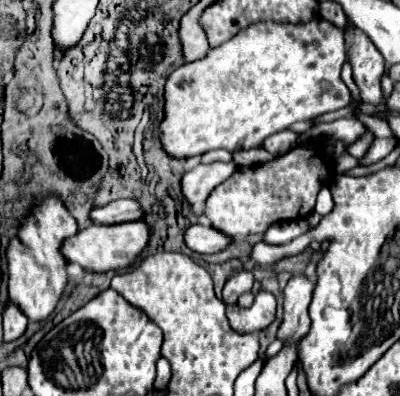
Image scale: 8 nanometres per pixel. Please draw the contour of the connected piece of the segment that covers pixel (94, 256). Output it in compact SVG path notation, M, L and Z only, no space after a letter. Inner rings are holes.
M130 221L130 223L118 223L118 225L90 225L78 231L76 237L68 239L62 251L70 263L78 263L84 269L120 271L130 267L140 257L140 253L148 247L150 235L152 235L152 229L148 227L148 223L142 223L142 221Z

